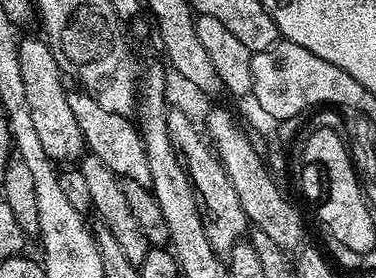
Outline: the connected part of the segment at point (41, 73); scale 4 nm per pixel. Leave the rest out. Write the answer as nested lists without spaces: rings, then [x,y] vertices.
[[[22,38],[17,45],[19,65],[23,69],[23,89],[27,93],[27,109],[31,109],[31,125],[43,144],[47,157],[61,165],[69,165],[82,158],[86,150],[85,138],[67,105],[67,86],[57,59],[44,38]]]

